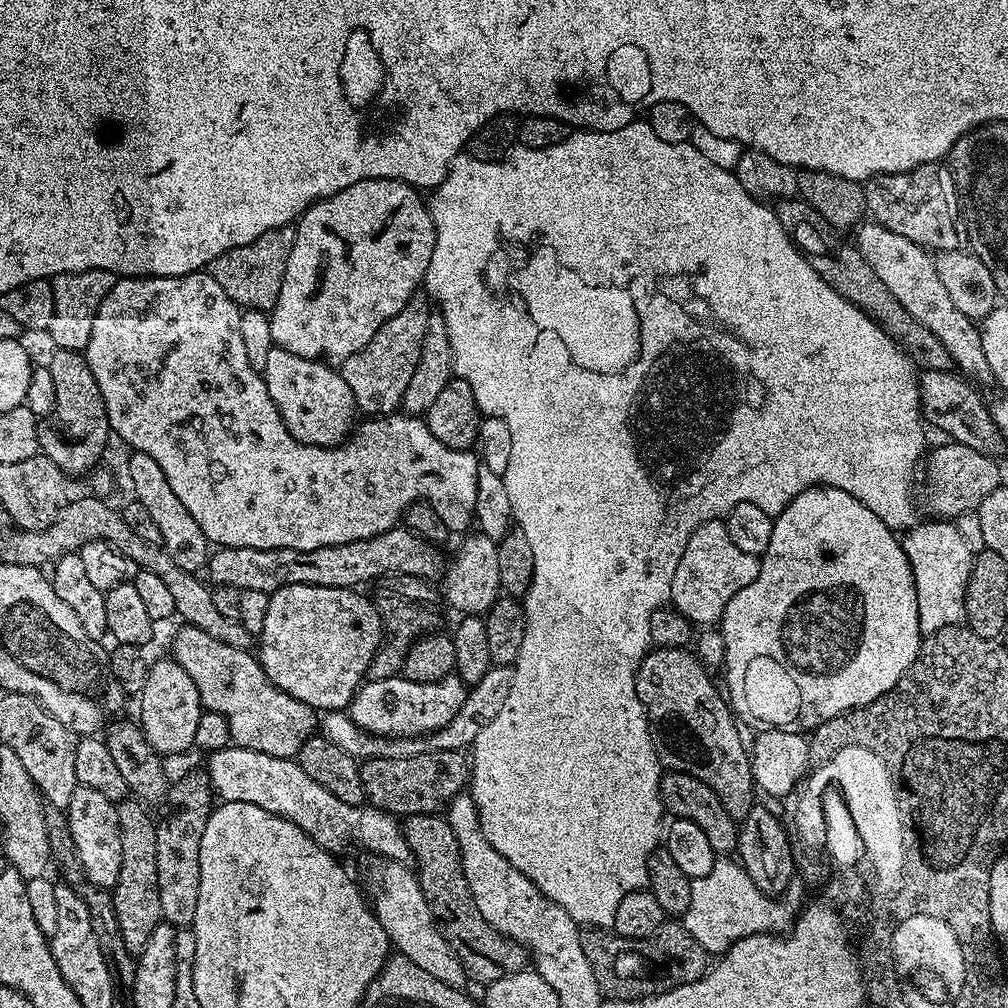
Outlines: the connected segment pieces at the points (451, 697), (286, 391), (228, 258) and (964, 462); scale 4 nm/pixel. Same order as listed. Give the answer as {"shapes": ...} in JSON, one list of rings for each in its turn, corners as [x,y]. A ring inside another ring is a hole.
{"shapes":[[[[455,674],[438,682],[410,682],[398,675],[381,680],[365,679],[346,711],[353,722],[372,736],[423,736],[446,726],[462,710],[467,697],[468,688]]],[[[274,346],[266,358],[262,375],[286,430],[290,430],[299,444],[334,448],[348,439],[357,423],[358,409],[350,386],[346,386],[346,378],[342,378],[331,363],[298,358],[298,354]]],[[[292,226],[266,230],[266,234],[254,238],[254,242],[234,246],[234,250],[218,254],[218,258],[211,262],[210,274],[241,309],[253,308],[271,313],[272,307],[278,302],[278,293],[282,291],[282,278],[286,278],[286,262],[290,262],[290,250],[294,250],[295,237],[296,230]]],[[[944,442],[933,452],[931,449],[922,464],[924,500],[932,511],[931,515],[936,518],[959,518],[975,513],[986,494],[1001,487],[1000,468],[996,462],[991,456],[955,442]]]]}

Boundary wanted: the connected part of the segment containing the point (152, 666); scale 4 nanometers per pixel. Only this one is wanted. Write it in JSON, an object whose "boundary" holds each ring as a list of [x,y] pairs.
{"boundary":[[[171,658],[165,660],[153,659],[148,666],[146,686],[138,693],[140,700],[140,717],[138,723],[144,731],[146,742],[161,757],[176,756],[179,752],[191,749],[194,745],[194,733],[198,727],[198,718],[202,711],[198,686],[194,686],[190,674],[178,666],[178,662]]]}

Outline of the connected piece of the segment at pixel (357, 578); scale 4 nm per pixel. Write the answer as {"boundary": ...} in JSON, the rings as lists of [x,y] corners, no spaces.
{"boundary":[[[397,526],[369,540],[355,540],[338,546],[322,546],[318,550],[293,548],[226,548],[217,547],[209,555],[206,576],[213,585],[234,586],[241,592],[262,590],[273,593],[286,586],[326,586],[359,589],[371,580],[414,574],[423,580],[439,581],[446,571],[446,560],[437,545],[416,536],[406,526]]]}

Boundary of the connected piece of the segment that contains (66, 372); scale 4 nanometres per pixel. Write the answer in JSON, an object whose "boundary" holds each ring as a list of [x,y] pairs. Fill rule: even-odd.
{"boundary":[[[56,348],[53,353],[53,356],[46,360],[50,378],[54,378],[54,398],[51,403],[55,405],[59,400],[76,400],[76,446],[70,448],[62,438],[62,433],[56,432],[51,436],[41,435],[40,452],[46,458],[50,458],[50,462],[54,462],[54,466],[58,466],[58,470],[62,470],[65,476],[87,477],[99,465],[96,463],[108,444],[108,436],[110,440],[106,402],[102,402],[102,390],[98,390],[98,382],[94,382],[94,374],[90,374],[90,366],[83,351]]]}

